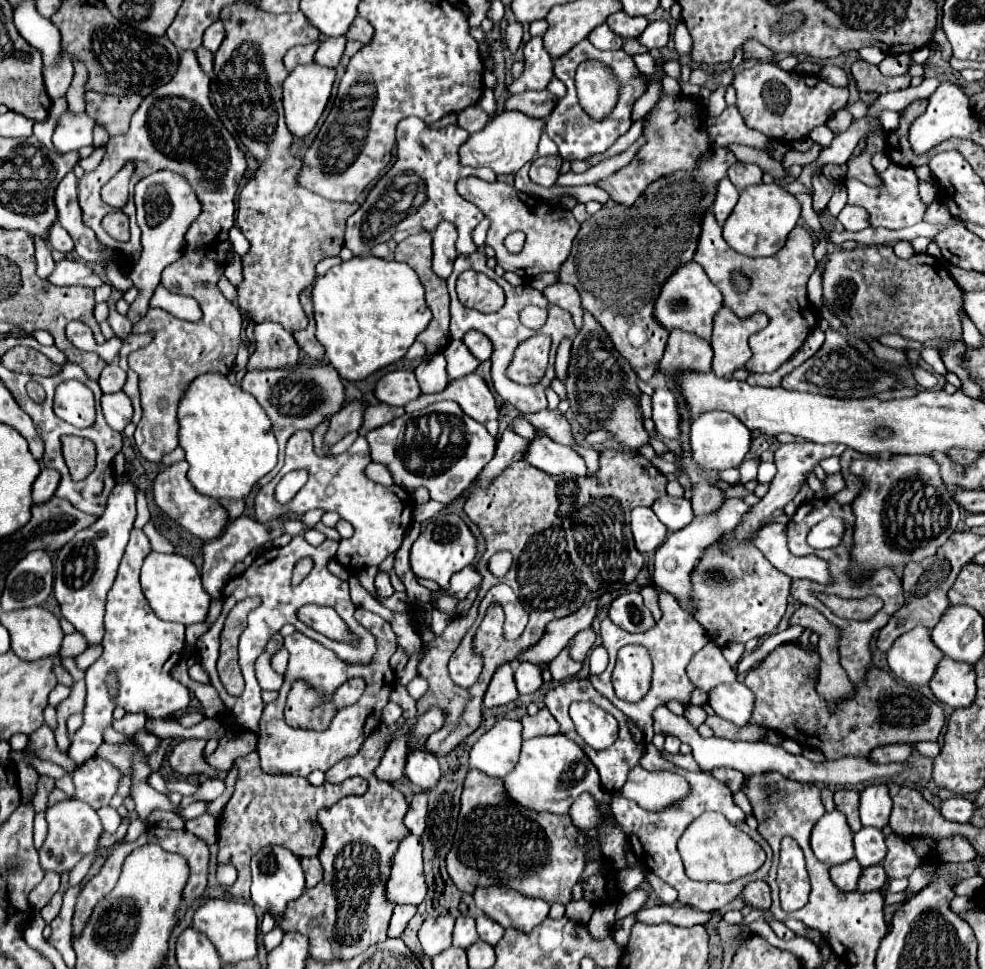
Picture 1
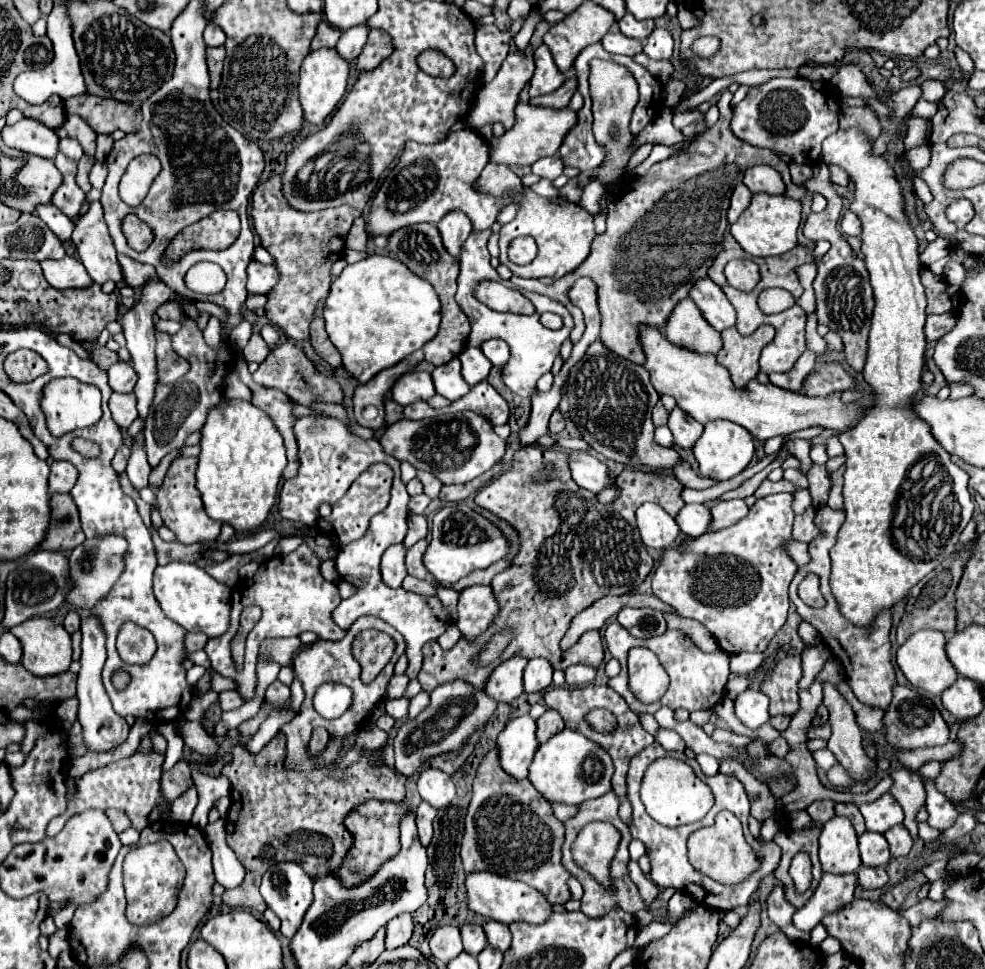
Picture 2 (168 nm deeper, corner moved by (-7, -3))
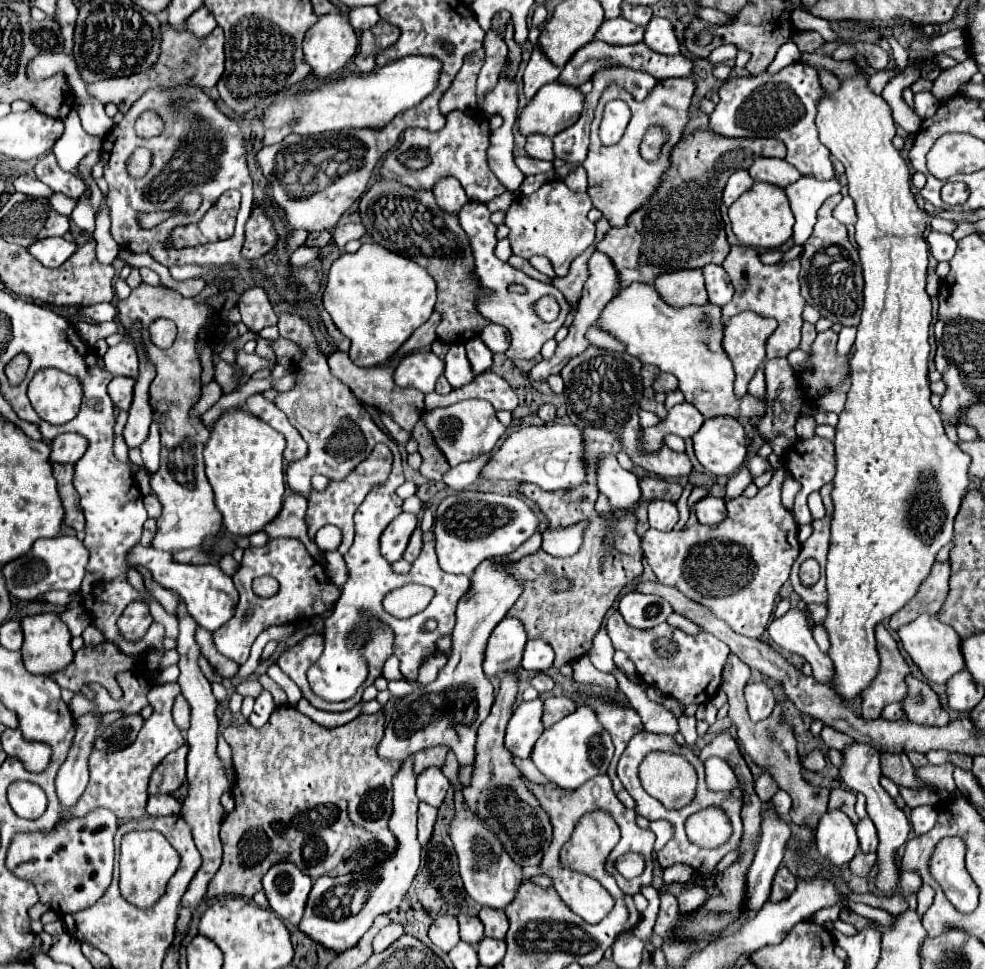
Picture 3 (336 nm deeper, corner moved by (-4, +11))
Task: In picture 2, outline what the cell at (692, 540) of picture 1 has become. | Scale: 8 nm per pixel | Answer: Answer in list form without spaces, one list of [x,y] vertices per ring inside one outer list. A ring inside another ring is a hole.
[[[743,499],[728,500],[728,502],[718,500],[718,502],[710,508],[712,522],[710,522],[708,532],[716,532],[716,530],[722,530],[722,528],[728,528],[728,526],[736,524],[736,522],[748,514],[748,511],[749,507]]]

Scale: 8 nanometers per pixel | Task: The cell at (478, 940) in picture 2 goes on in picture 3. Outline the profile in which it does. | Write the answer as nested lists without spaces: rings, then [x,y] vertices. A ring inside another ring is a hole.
[[[461,914],[459,916],[459,930],[461,930],[461,940],[471,946],[477,946],[483,938],[483,924],[477,916]]]

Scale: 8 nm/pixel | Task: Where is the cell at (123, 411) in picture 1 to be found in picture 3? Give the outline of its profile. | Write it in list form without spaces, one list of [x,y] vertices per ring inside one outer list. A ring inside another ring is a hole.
[[[115,376],[109,382],[109,396],[119,410],[129,410],[133,400],[133,386],[135,386],[135,380],[127,376]]]

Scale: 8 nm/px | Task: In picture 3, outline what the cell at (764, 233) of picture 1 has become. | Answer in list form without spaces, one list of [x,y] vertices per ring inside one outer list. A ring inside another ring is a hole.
[[[757,182],[751,190],[747,190],[731,208],[729,208],[729,220],[733,226],[733,234],[737,236],[739,244],[761,248],[761,250],[775,250],[783,246],[791,234],[793,234],[793,212],[789,208],[789,200],[785,196],[785,190],[773,184]]]

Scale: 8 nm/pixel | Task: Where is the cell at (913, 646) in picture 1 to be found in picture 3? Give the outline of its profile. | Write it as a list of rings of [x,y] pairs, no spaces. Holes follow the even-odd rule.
[[[921,614],[917,620],[913,620],[907,626],[899,628],[899,638],[903,642],[905,652],[913,658],[913,662],[921,668],[923,676],[929,682],[935,684],[947,684],[947,680],[951,676],[955,676],[957,672],[961,672],[965,668],[963,662],[963,652],[959,650],[963,638],[955,632],[953,626],[939,622],[937,616],[929,616],[929,614]]]

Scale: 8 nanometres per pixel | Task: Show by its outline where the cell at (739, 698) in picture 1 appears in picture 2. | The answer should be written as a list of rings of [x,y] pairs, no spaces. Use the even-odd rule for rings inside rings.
[[[752,688],[744,690],[734,700],[734,714],[744,726],[760,728],[770,718],[770,714],[768,714],[768,696],[760,690],[752,690]]]

